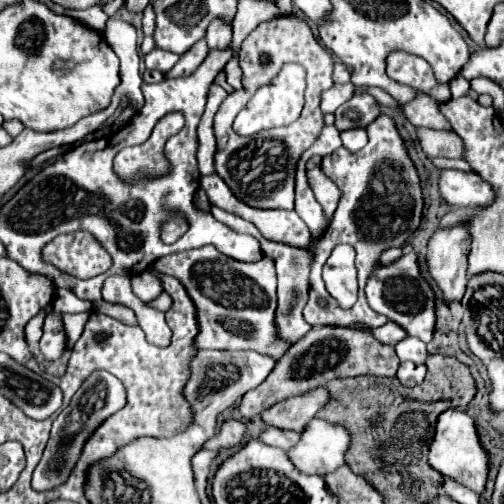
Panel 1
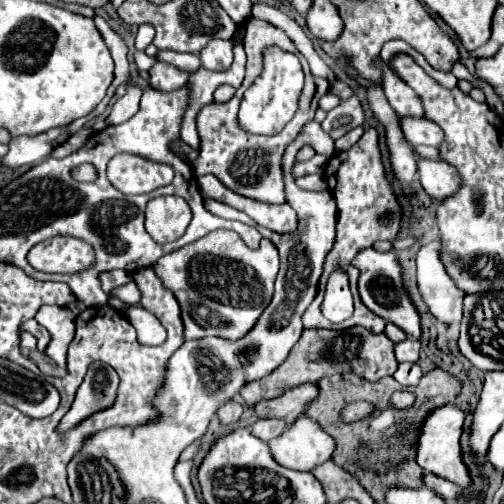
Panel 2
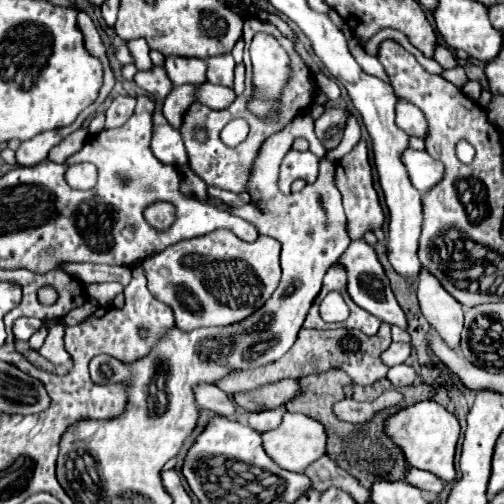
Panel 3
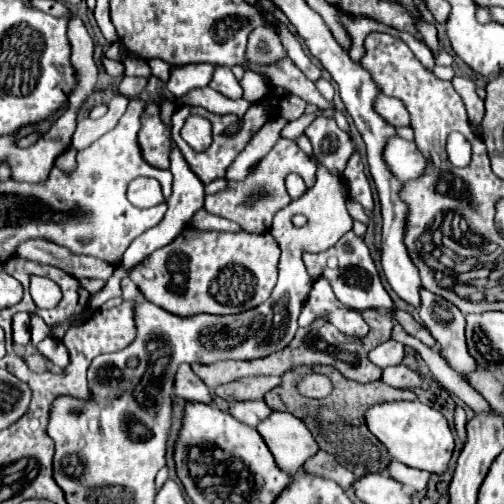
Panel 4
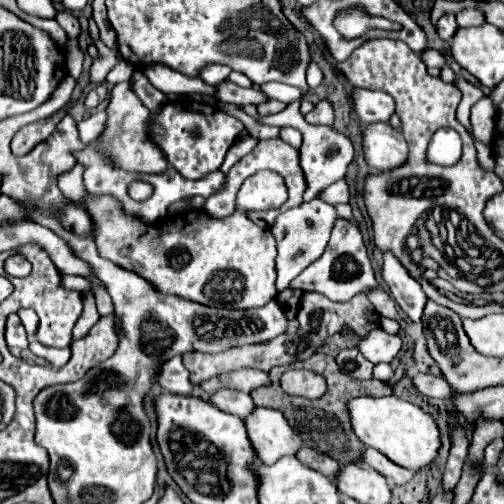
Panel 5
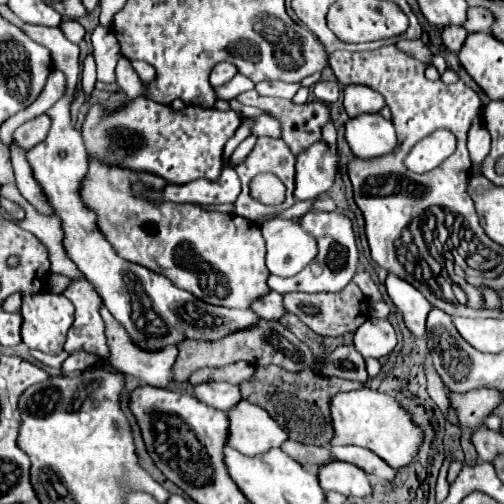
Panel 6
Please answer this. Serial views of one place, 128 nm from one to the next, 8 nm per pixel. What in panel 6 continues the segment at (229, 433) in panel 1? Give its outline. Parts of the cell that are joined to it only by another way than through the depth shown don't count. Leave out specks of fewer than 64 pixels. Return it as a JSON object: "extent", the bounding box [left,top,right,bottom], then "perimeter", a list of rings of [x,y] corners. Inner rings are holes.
{"extent":[100,305,176,386],"perimeter":[[[105,305],[101,306],[100,314],[105,322],[106,326],[106,342],[108,342],[108,350],[110,350],[110,356],[108,356],[108,362],[112,368],[116,368],[118,372],[122,374],[130,374],[138,380],[142,380],[142,384],[150,384],[150,386],[168,386],[172,384],[172,374],[170,374],[170,368],[176,360],[176,346],[164,346],[162,350],[142,350],[140,346],[136,346],[130,338],[130,334],[126,332],[126,328],[111,315]]]}

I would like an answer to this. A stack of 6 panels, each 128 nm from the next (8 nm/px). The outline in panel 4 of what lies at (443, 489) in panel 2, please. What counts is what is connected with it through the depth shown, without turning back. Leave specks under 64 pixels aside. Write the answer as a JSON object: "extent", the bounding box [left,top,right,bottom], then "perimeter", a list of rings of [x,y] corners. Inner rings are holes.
{"extent":[386,460,430,490],"perimeter":[[[390,460],[390,464],[388,464],[386,470],[388,470],[388,474],[390,474],[396,482],[400,482],[400,484],[404,484],[404,486],[410,486],[412,490],[422,490],[422,488],[426,486],[428,478],[430,478],[428,472],[410,468],[410,466],[400,464],[400,462],[396,462],[396,460]]]}

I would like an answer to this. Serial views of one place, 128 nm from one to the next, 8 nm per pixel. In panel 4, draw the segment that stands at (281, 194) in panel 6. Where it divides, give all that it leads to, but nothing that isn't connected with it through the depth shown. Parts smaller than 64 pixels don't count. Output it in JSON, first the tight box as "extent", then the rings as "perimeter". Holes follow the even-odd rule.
{"extent":[56,150,280,314],"perimeter":[[[70,150],[64,156],[60,156],[60,160],[56,160],[56,168],[70,174],[76,168],[76,150]],[[186,226],[170,244],[132,266],[128,276],[148,300],[172,314],[238,314],[268,300],[278,276],[278,258],[280,248],[270,234],[216,232]]]}

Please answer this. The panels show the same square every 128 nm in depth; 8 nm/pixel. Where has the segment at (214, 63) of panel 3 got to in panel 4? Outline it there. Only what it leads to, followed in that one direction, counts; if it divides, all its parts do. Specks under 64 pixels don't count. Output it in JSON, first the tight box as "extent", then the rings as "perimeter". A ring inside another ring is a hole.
{"extent":[210,68,244,100],"perimeter":[[[216,68],[216,76],[212,78],[210,88],[214,88],[216,92],[220,92],[226,98],[232,98],[232,100],[242,98],[242,94],[244,94],[240,82],[234,78],[230,68]]]}

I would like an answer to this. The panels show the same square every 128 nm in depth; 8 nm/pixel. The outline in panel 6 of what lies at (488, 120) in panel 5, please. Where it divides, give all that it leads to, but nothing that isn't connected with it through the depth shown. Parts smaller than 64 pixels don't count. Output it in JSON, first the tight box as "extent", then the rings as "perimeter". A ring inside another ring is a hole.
{"extent":[468,114,490,168],"perimeter":[[[480,114],[474,118],[474,124],[468,134],[468,152],[470,152],[472,168],[478,168],[490,152],[490,136],[480,120]]]}

